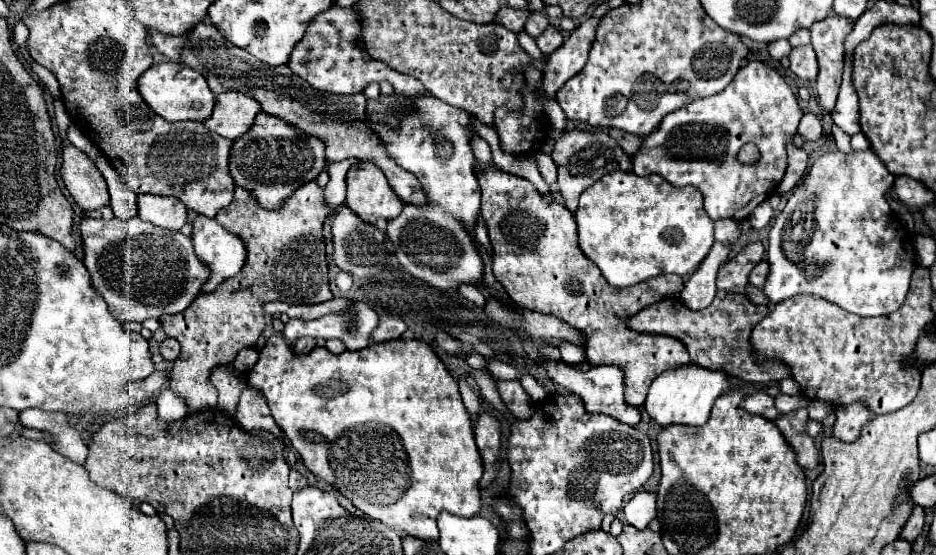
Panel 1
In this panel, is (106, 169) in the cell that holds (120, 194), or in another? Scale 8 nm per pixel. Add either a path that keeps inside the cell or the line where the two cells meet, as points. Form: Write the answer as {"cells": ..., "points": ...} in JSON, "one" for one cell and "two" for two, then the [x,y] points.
{"cells":"one","points":[[113,184]]}

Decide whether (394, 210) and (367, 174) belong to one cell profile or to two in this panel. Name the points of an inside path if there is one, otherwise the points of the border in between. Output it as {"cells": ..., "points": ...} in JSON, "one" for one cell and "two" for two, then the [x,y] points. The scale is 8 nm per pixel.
{"cells":"one","points":[[394,204]]}

